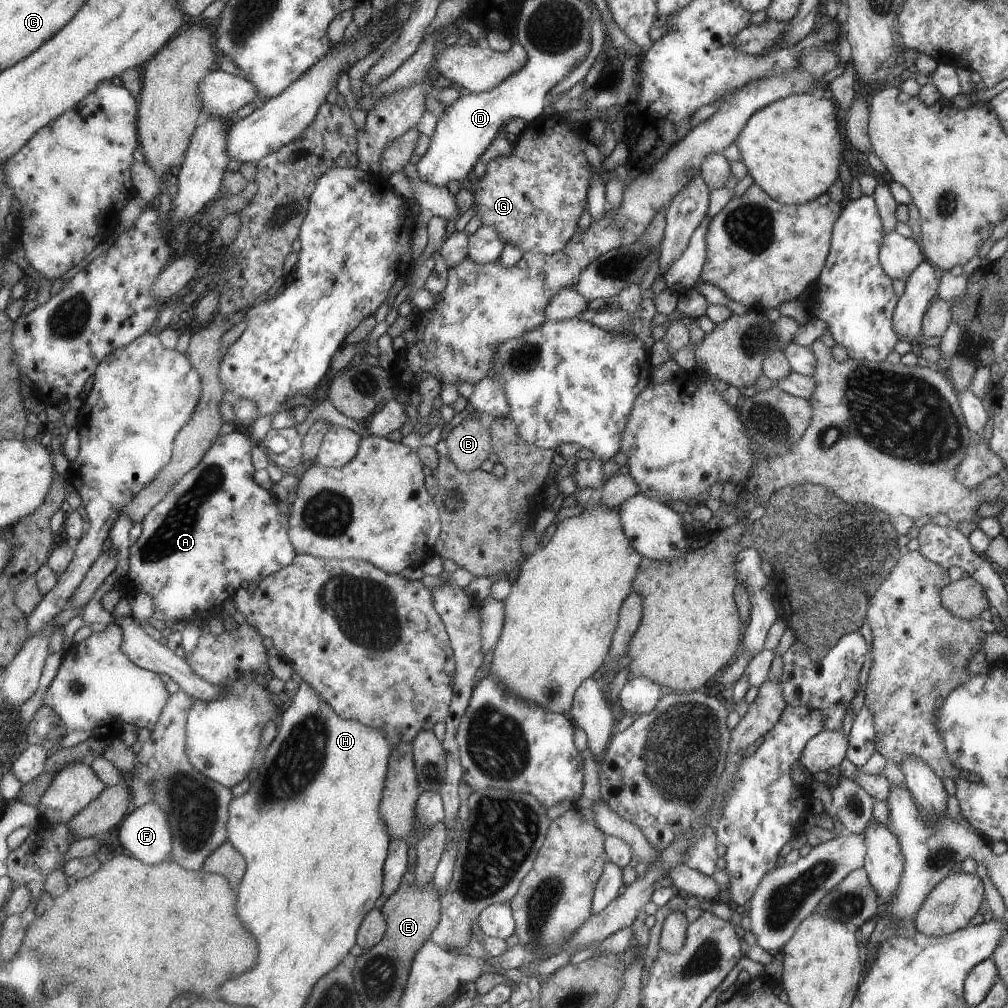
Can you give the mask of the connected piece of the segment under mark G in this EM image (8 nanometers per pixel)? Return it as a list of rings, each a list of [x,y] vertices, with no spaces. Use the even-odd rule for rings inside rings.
[[[555,113],[554,115],[539,116],[534,118],[531,123],[526,123],[523,130],[517,135],[518,140],[515,141],[511,149],[511,154],[507,156],[495,157],[493,161],[487,165],[486,176],[477,179],[475,182],[475,188],[473,188],[473,201],[475,206],[475,216],[479,216],[479,222],[481,225],[493,226],[495,230],[503,240],[504,244],[511,244],[511,246],[517,246],[522,252],[533,252],[533,254],[553,254],[557,250],[561,250],[575,234],[575,226],[577,226],[577,218],[585,212],[587,208],[587,188],[589,188],[589,182],[591,182],[591,166],[587,164],[585,160],[585,152],[583,152],[583,146],[587,142],[586,135],[587,124],[582,120],[577,122],[571,122],[570,118],[567,118],[567,113]]]

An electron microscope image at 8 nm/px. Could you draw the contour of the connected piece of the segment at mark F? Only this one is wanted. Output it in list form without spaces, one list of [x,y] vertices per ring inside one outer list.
[[[154,801],[126,814],[117,834],[123,848],[147,865],[168,860],[173,848],[169,818]]]

